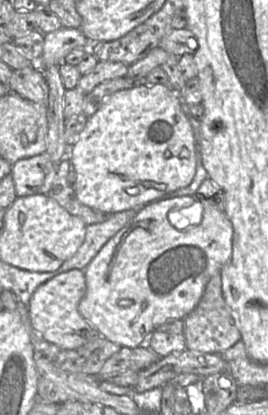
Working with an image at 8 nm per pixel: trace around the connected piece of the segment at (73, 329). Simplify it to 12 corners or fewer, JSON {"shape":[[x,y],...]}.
{"shape":[[57,274],[28,305],[45,341],[76,349],[97,330],[79,313],[85,274]]}

